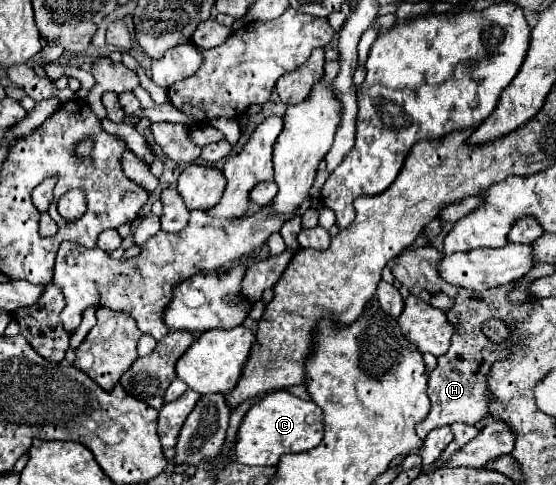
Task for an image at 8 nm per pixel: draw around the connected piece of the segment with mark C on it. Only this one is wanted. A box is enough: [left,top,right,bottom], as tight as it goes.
[235,391,323,465]

